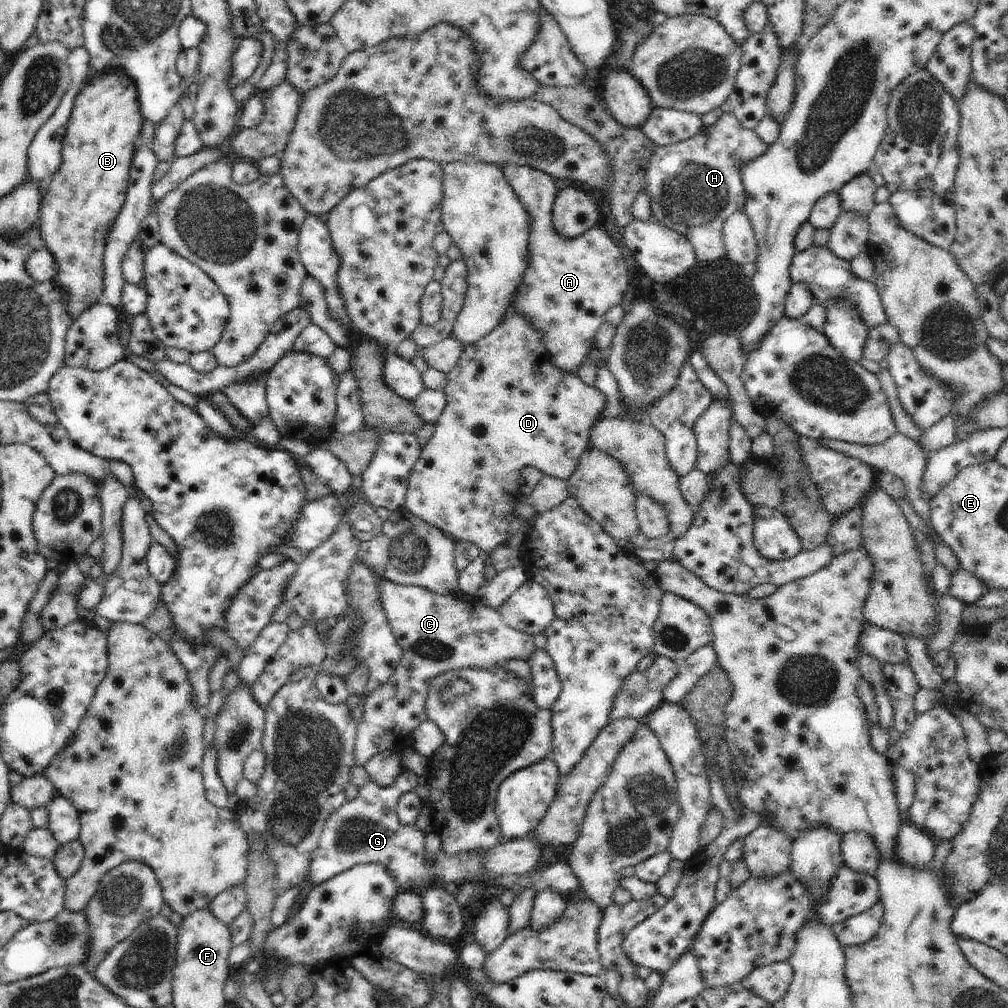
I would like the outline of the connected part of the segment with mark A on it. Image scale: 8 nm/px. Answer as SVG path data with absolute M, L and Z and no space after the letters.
M504 164L501 171L532 218L530 242L528 242L528 266L522 274L522 280L516 288L516 298L510 306L514 306L514 310L520 316L528 318L530 326L538 330L540 340L543 340L549 349L550 362L556 368L576 376L582 362L595 344L596 333L604 322L604 314L612 306L618 306L624 298L626 286L630 280L628 264L622 256L621 248L616 247L605 230L595 225L584 235L576 236L576 238L564 238L554 230L552 205L560 189L556 187L552 175L529 166L514 166L514 164Z

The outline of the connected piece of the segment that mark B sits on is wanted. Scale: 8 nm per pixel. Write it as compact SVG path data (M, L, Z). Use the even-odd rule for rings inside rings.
M108 70L92 76L74 100L63 140L62 164L47 183L40 207L40 234L48 250L54 254L60 272L55 285L68 290L68 314L76 320L82 312L99 302L104 290L103 258L107 238L128 194L128 176L136 152L144 118L140 114L136 84L122 70Z

